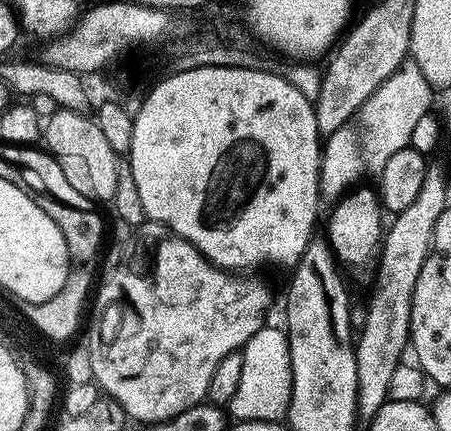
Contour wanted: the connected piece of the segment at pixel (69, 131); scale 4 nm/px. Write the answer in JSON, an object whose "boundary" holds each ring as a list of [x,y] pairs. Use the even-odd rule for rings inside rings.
{"boundary":[[[56,108],[54,115],[46,118],[41,141],[46,152],[57,159],[61,171],[65,171],[65,179],[69,179],[69,184],[78,193],[85,195],[88,203],[114,202],[117,195],[118,161],[121,157],[113,151],[113,147],[109,147],[94,116],[73,109]]]}

